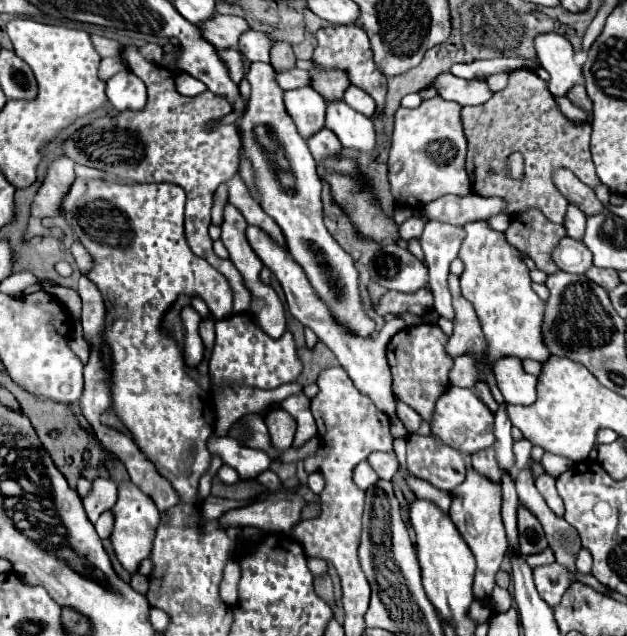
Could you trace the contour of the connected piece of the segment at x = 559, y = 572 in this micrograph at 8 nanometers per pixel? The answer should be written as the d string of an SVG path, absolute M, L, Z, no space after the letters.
M557 563L533 569L533 579L535 579L539 595L551 607L559 605L559 601L561 601L561 597L565 593L565 587L569 587L569 583L572 583L574 580L591 585L593 589L602 594L607 595L611 593L611 590L597 581L593 575L583 575L579 571L576 573L567 573L565 567L559 567Z

